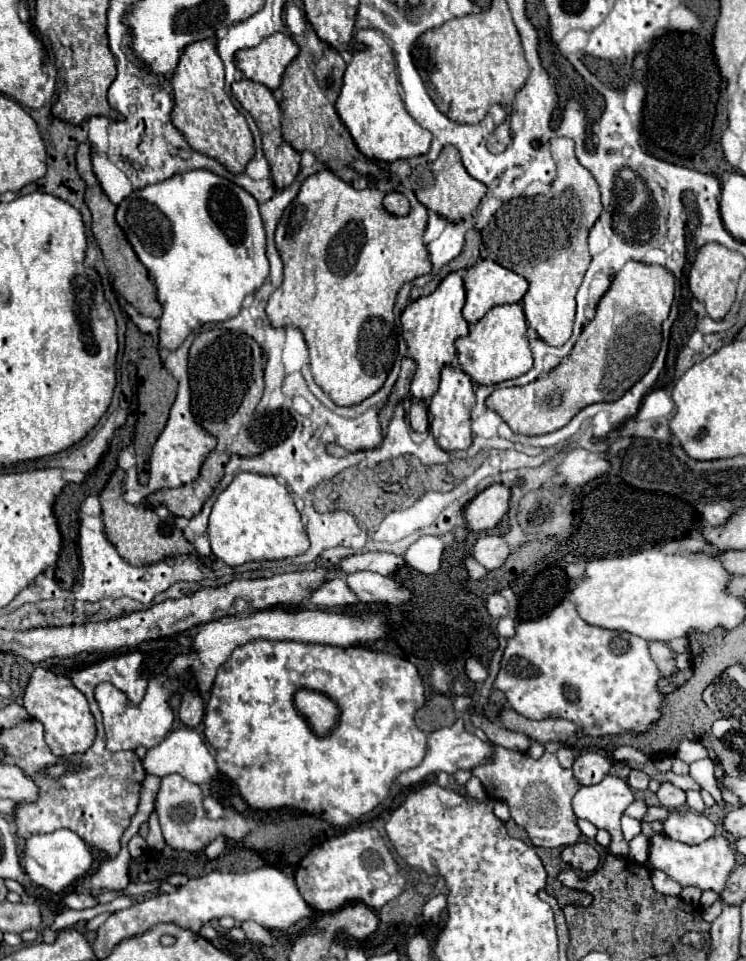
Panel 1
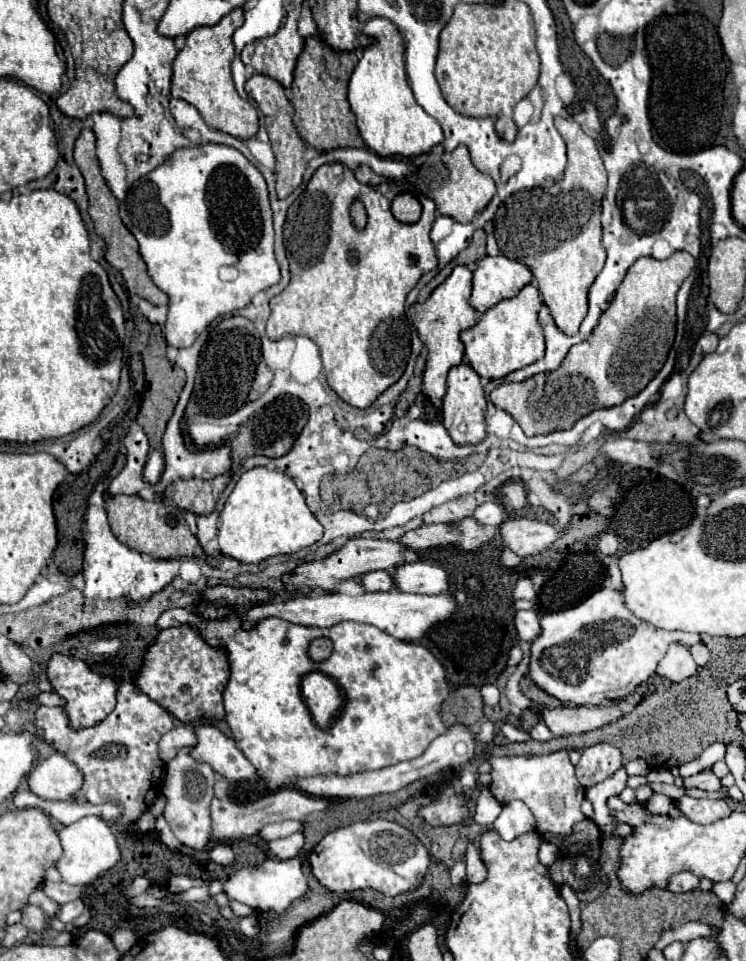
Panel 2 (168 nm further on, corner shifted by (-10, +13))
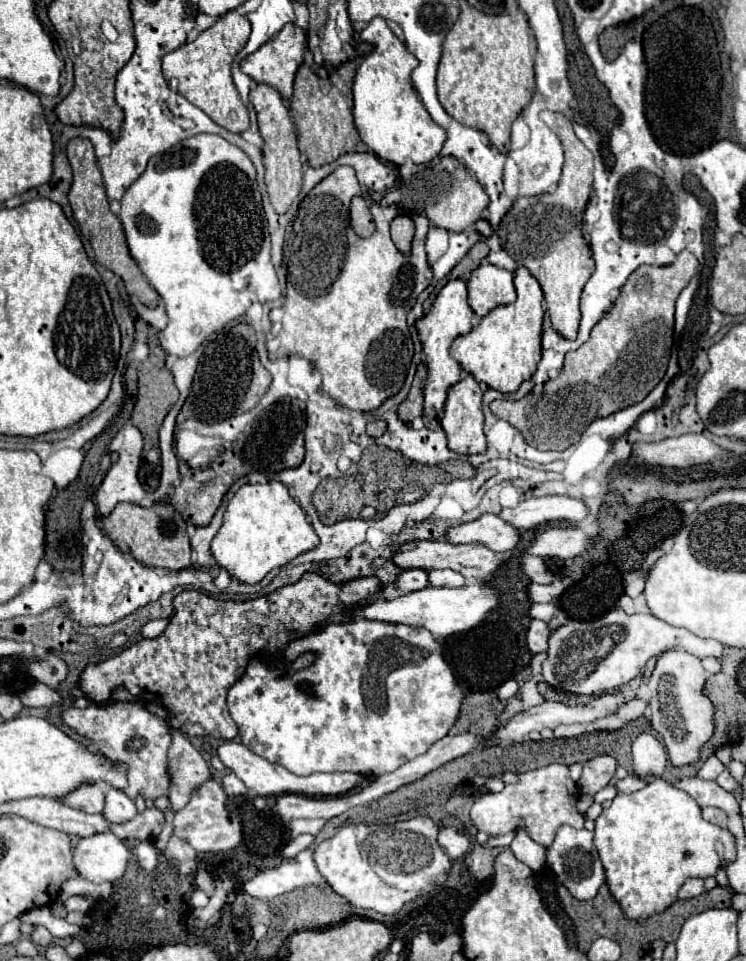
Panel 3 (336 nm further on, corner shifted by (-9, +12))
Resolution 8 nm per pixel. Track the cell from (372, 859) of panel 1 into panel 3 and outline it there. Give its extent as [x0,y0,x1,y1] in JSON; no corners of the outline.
[314,818,452,914]

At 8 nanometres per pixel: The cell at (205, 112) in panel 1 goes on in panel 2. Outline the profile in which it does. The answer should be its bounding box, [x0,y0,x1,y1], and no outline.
[171,9,259,139]

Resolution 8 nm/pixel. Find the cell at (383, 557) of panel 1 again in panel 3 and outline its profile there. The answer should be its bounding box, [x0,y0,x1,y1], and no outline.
[442,514,520,552]

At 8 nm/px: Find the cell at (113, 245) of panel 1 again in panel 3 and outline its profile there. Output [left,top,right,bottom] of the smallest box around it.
[66,138,160,308]

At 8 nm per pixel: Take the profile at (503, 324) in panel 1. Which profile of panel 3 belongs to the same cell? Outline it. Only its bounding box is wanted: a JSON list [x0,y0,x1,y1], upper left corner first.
[450,268,542,392]

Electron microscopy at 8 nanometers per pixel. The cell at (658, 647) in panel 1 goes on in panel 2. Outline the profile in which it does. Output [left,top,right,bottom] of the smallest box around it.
[657,643,699,683]

